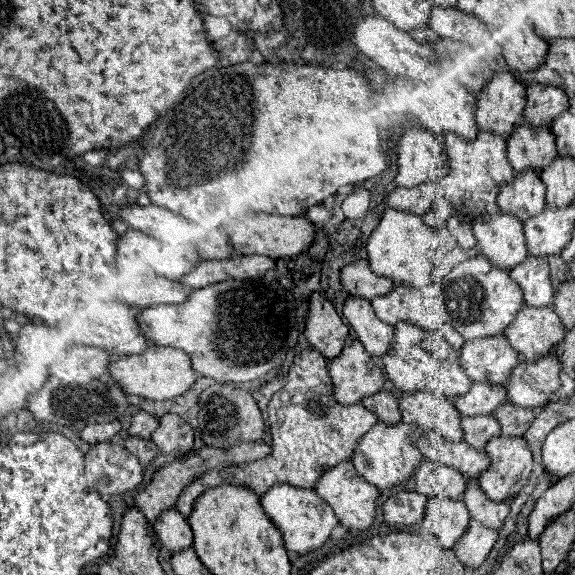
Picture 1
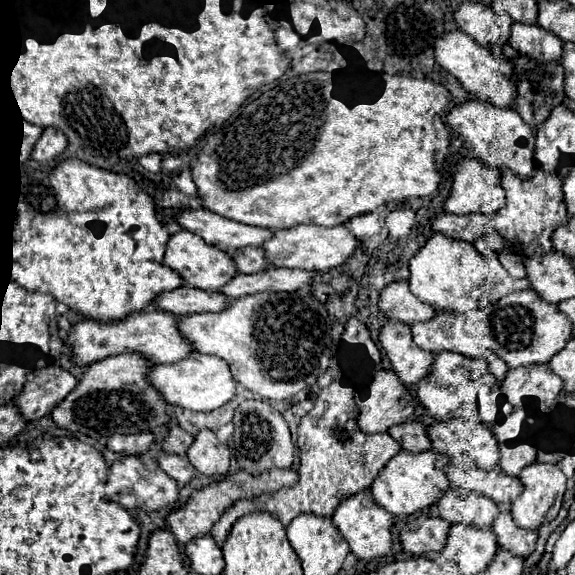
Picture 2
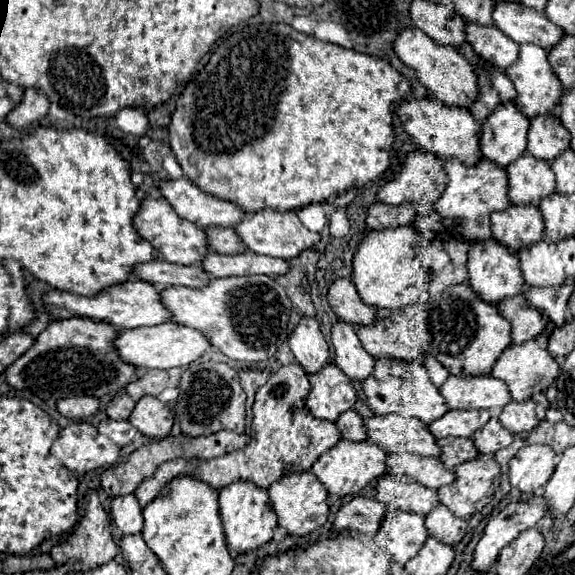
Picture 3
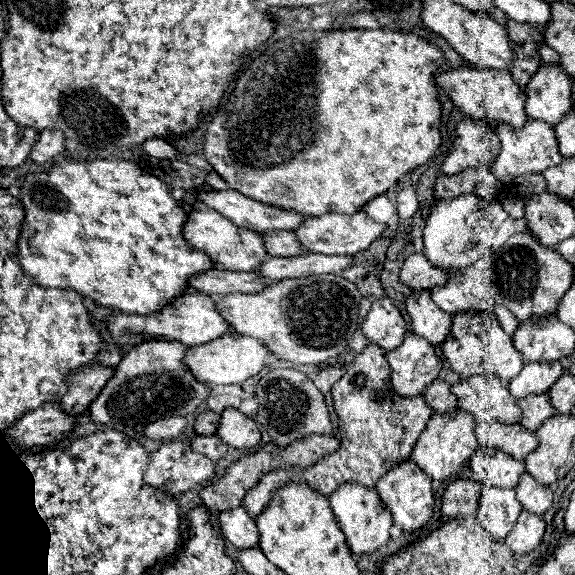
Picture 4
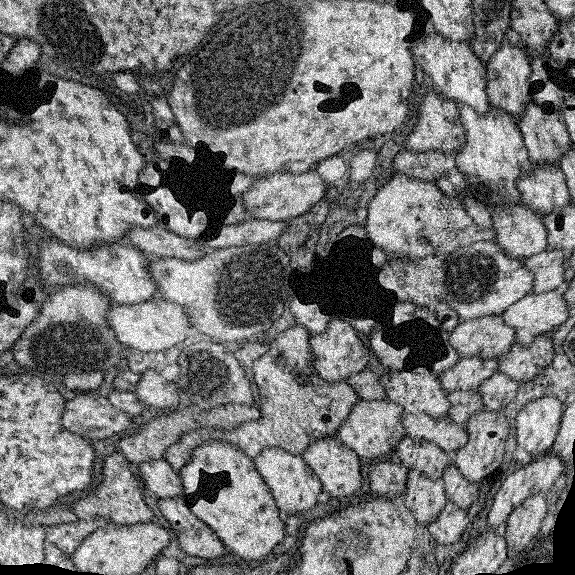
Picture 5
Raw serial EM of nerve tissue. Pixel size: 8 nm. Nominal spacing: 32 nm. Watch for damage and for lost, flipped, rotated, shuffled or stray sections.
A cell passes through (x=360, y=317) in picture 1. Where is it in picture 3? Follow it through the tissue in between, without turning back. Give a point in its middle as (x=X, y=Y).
(x=351, y=359)

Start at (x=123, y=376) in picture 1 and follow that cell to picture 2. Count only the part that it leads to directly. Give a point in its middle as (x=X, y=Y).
(x=199, y=383)

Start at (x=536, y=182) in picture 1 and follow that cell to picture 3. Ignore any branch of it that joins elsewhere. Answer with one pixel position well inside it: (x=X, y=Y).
(x=519, y=225)

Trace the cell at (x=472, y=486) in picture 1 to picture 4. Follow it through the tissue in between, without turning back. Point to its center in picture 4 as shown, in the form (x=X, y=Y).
(x=537, y=500)

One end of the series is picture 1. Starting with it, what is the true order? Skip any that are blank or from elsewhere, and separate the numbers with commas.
1, 2, 5, 4, 3

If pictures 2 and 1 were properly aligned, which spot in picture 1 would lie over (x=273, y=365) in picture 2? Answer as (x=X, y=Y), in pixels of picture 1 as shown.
(x=239, y=349)

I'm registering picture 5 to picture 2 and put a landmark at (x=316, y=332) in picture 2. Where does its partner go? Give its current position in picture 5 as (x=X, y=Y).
(x=274, y=281)

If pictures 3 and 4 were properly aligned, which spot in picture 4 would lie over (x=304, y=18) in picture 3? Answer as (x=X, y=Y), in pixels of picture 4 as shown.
(x=330, y=14)

